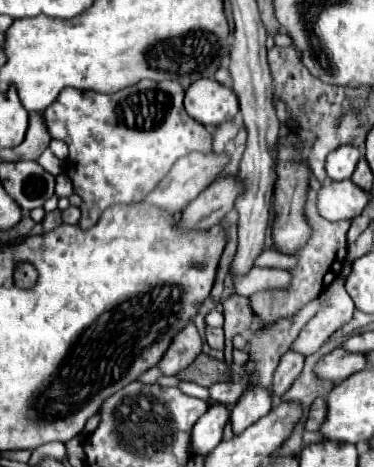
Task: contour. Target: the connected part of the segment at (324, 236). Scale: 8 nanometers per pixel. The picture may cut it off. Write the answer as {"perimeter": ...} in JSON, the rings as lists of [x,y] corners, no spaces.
{"perimeter":[[[309,190],[307,194],[307,218],[309,218],[309,224],[313,228],[313,234],[307,242],[307,246],[303,246],[297,254],[299,258],[299,266],[295,270],[291,270],[293,274],[293,282],[287,290],[271,290],[271,292],[257,292],[251,296],[251,306],[253,306],[253,312],[261,318],[263,324],[269,324],[269,322],[275,322],[279,318],[289,318],[293,316],[299,308],[303,308],[305,304],[309,304],[311,300],[315,300],[341,272],[343,268],[343,262],[345,262],[345,256],[347,256],[347,230],[351,226],[349,220],[343,220],[343,224],[337,224],[337,222],[329,222],[325,218],[319,216],[317,212],[317,192],[315,190]]]}

